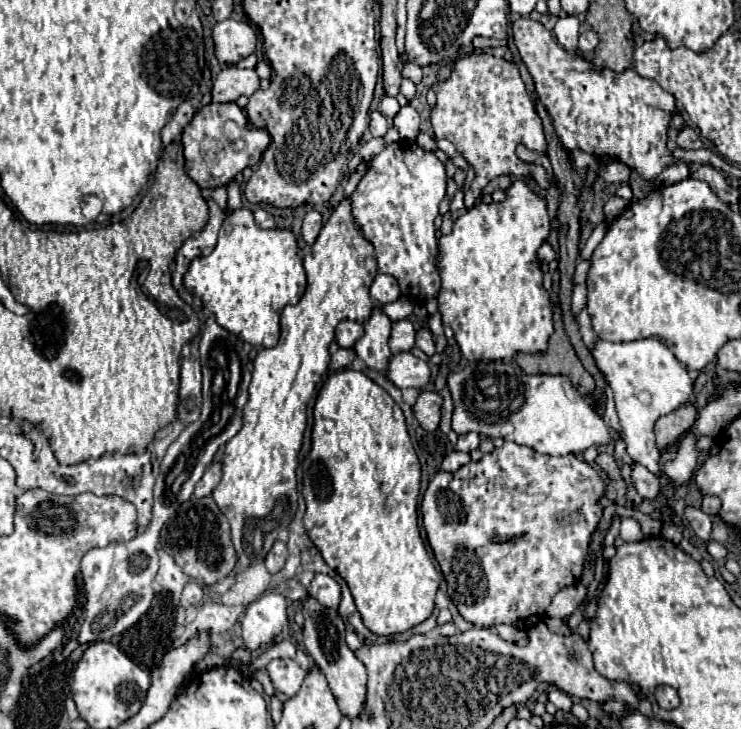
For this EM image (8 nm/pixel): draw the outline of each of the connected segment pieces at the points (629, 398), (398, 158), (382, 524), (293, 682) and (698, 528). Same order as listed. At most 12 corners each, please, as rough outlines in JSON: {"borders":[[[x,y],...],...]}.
{"borders":[[[657,338],[599,340],[627,454],[657,476],[655,420],[693,380]],[[395,142],[353,216],[379,272],[421,304],[441,288],[434,220],[445,166]],[[331,374],[305,528],[391,636],[433,612],[421,466],[395,400]],[[291,658],[271,660],[267,672],[277,692],[295,696],[305,670]],[[693,506],[685,508],[689,528],[701,538],[711,536],[711,518]]]}

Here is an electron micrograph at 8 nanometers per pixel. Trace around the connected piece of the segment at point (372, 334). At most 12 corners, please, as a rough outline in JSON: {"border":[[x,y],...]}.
{"border":[[375,308],[355,352],[365,366],[385,374],[391,320]]}

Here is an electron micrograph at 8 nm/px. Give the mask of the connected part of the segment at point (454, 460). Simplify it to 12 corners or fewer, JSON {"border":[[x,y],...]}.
{"border":[[451,452],[445,456],[441,468],[455,472],[471,458],[467,452]]}

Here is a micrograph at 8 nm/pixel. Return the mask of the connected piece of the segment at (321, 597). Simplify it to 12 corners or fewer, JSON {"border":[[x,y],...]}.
{"border":[[317,574],[309,594],[323,606],[339,606],[341,586],[327,574]]}

